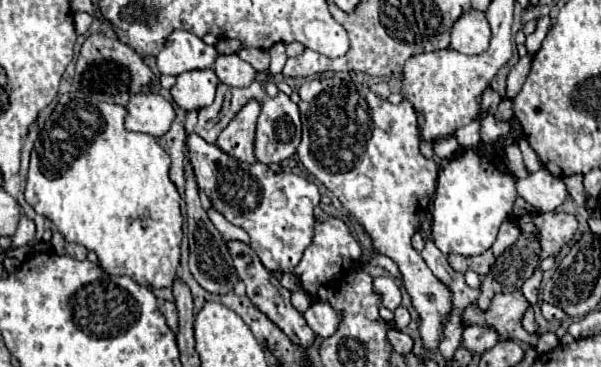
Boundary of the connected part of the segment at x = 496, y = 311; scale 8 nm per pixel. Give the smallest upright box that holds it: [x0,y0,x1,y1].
[463,292,540,346]

